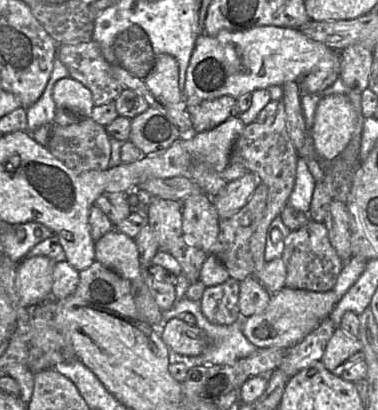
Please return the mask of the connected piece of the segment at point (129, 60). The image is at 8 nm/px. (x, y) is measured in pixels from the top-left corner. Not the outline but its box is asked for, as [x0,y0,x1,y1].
[113,25,156,80]

